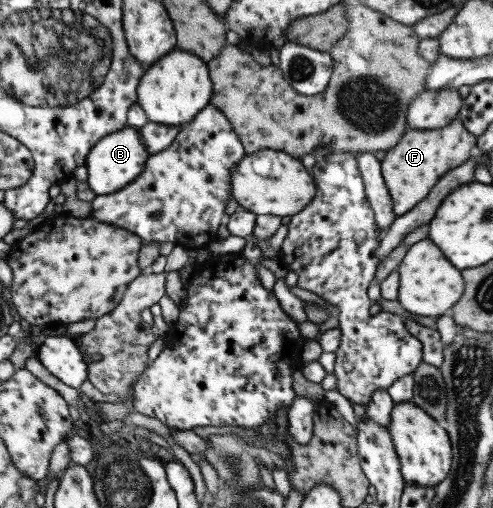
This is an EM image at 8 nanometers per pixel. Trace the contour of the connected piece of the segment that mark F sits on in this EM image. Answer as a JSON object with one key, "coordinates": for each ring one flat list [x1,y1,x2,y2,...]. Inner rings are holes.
{"coordinates":[[458,117,440,129,406,130,380,161,380,173,392,200,392,213,401,216,425,198,438,178,470,157,469,150,476,144,476,138,465,130]]}

